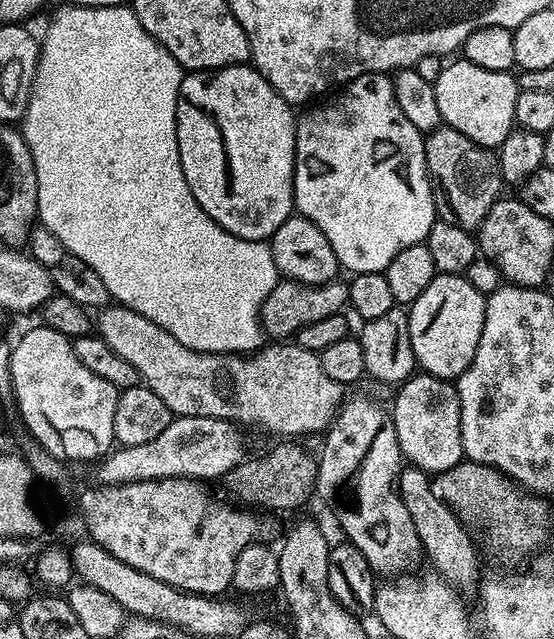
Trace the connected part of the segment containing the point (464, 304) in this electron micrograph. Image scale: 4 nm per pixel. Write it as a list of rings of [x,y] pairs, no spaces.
[[[437,274],[422,290],[422,294],[407,309],[410,322],[410,346],[414,346],[417,365],[427,375],[437,376],[443,380],[455,381],[470,366],[474,350],[478,350],[478,338],[482,338],[482,322],[486,318],[485,293],[479,292],[467,278],[467,275],[445,276]]]

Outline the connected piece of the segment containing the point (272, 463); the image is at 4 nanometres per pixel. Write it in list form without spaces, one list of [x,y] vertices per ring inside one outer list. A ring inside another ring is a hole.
[[[280,442],[268,456],[260,456],[257,460],[245,459],[243,464],[230,470],[222,477],[222,485],[237,505],[252,510],[273,508],[276,512],[288,512],[291,508],[302,507],[308,499],[313,499],[317,463],[317,457],[311,456],[300,442]]]

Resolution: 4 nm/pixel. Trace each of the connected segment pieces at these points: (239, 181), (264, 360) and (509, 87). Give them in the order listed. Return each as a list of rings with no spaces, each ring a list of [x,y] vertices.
[[[231,64],[225,68],[214,68],[210,72],[188,72],[185,75],[182,86],[178,90],[178,106],[176,107],[178,154],[182,158],[182,174],[186,174],[186,182],[194,194],[198,206],[202,206],[202,210],[206,210],[206,214],[210,214],[210,218],[214,218],[214,222],[218,222],[218,226],[230,230],[230,234],[234,234],[238,238],[267,241],[276,233],[278,226],[282,226],[282,222],[286,222],[288,217],[293,215],[294,201],[292,195],[294,194],[294,174],[296,173],[296,122],[297,117],[294,115],[293,105],[286,103],[276,93],[274,86],[270,86],[270,82],[266,82],[266,78],[262,78],[262,74],[257,72],[255,67],[248,64]]]
[[[123,306],[99,309],[94,316],[94,332],[110,350],[114,350],[114,354],[118,354],[118,358],[126,358],[126,362],[134,366],[143,387],[154,390],[154,394],[170,406],[173,417],[213,416],[233,422],[245,420],[248,424],[261,424],[277,432],[280,438],[300,438],[303,432],[323,433],[345,399],[345,385],[326,375],[319,355],[294,342],[272,342],[255,354],[245,356],[234,352],[195,352],[182,346],[174,334],[166,334],[162,326],[150,322],[150,318],[142,318],[142,314]]]
[[[456,59],[434,76],[440,119],[458,134],[466,134],[470,142],[489,150],[499,149],[516,124],[514,102],[518,102],[521,92],[517,77],[512,72],[482,70],[482,66],[474,66],[469,60]]]

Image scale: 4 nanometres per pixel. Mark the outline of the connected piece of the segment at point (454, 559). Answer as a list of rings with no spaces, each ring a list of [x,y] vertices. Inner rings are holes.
[[[401,467],[400,497],[402,506],[406,506],[410,519],[414,521],[414,530],[418,530],[423,555],[427,559],[429,556],[436,567],[433,569],[457,590],[472,587],[475,589],[481,583],[482,575],[480,576],[480,556],[476,553],[475,542],[472,541],[473,533],[469,525],[459,520],[454,509],[440,497],[433,477],[420,468]]]

